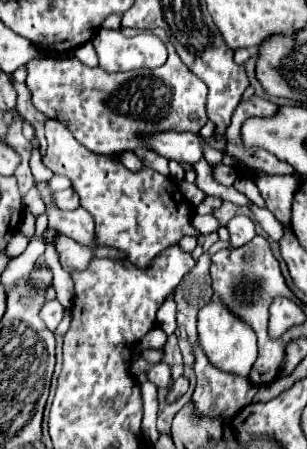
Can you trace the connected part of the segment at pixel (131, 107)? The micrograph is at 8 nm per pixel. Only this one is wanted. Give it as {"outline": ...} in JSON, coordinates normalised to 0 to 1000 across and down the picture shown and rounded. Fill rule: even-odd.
{"outline":[[[534,85],[534,98],[547,107],[547,134],[528,151],[502,156],[443,156],[443,160],[345,160],[332,151],[287,151],[254,129],[111,129],[85,143],[91,174],[85,192],[104,205],[111,236],[143,249],[156,263],[182,263],[221,290],[241,298],[241,307],[274,321],[287,334],[313,343],[384,343],[407,334],[440,330],[482,330],[463,316],[463,294],[515,294],[515,290],[560,290],[567,294],[645,294],[651,272],[671,276],[664,254],[664,227],[671,227],[671,200],[664,183],[645,183],[645,174],[586,138],[586,125],[573,120],[560,94]],[[391,209],[391,232],[358,232],[365,218]]]}

